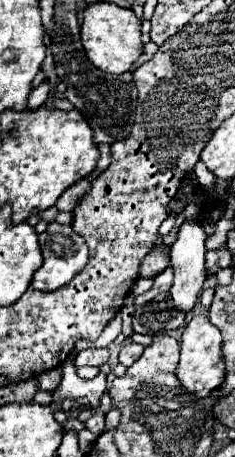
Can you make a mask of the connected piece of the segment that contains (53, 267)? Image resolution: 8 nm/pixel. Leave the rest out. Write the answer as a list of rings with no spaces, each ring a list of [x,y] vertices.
[[[49,223],[47,231],[39,235],[39,245],[41,245],[41,253],[43,253],[43,265],[33,275],[33,283],[31,283],[33,289],[57,291],[65,283],[69,283],[79,271],[85,269],[87,243],[71,227],[65,227],[65,225],[59,225],[59,223]]]

